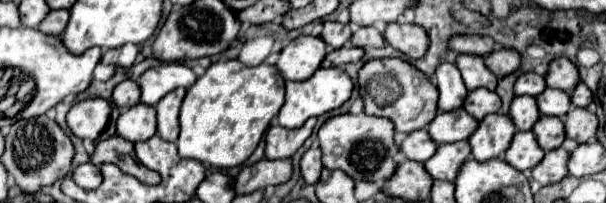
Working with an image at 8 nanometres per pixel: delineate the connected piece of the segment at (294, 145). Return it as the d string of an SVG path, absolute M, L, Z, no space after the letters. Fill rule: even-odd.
M316 117L308 119L300 129L286 129L286 127L270 127L266 133L266 159L290 159L310 137L316 125Z

